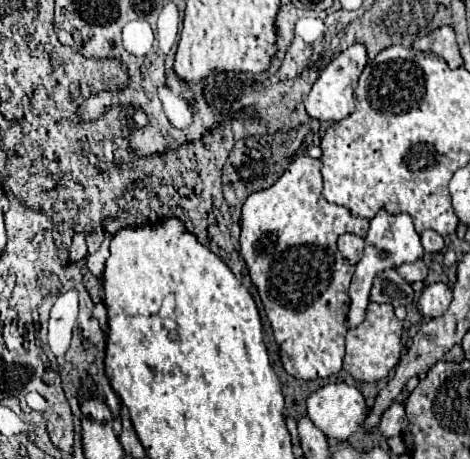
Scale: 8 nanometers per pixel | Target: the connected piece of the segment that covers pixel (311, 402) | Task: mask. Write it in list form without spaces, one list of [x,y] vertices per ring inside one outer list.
[[[328,383],[318,387],[306,397],[306,417],[328,437],[336,441],[346,441],[354,431],[362,427],[362,417],[366,411],[366,401],[356,387],[346,383]]]

